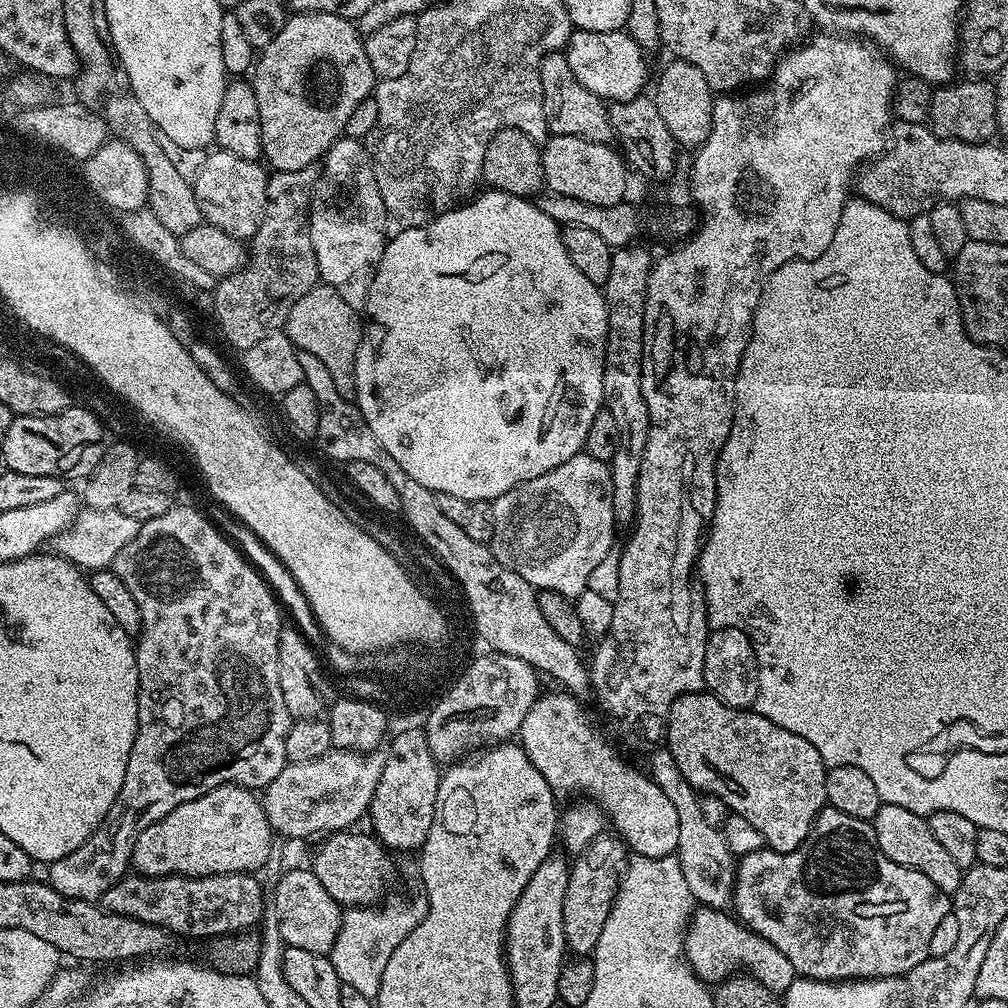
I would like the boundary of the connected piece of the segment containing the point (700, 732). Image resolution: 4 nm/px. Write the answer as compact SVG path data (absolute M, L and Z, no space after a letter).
M708 690L686 692L677 695L671 701L671 708L668 710L667 717L666 747L668 753L674 758L678 770L682 770L682 774L688 780L690 786L696 789L697 793L716 796L725 804L729 813L746 818L746 822L750 822L750 826L754 826L754 830L758 830L758 834L762 834L765 845L771 851L789 852L797 848L812 828L816 815L823 812L826 807L826 778L828 777L826 765L824 759L818 754L818 750L814 746L810 746L810 742L806 742L806 738L802 738L798 734L770 722L770 718L766 718L762 713L755 710L731 708L723 704L718 697L713 696Z

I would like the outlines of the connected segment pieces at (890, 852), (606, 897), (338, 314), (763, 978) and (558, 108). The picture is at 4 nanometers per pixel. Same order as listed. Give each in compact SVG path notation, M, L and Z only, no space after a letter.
M881 803L878 814L870 823L876 832L876 841L882 854L886 854L890 862L898 862L898 866L926 874L926 878L930 878L930 882L934 882L941 893L955 894L960 885L962 869L956 865L954 858L950 858L950 853L940 845L938 838L934 838L925 817L906 810L906 806Z
M601 834L585 846L583 852L571 861L568 889L564 895L564 943L569 953L584 958L595 953L602 926L612 913L616 894L626 864L626 844L615 835Z
M320 282L315 288L309 288L306 294L291 301L292 309L288 315L286 331L299 351L314 354L322 366L330 370L338 394L345 398L356 395L356 351L360 348L362 320L357 309L352 308L329 284Z
M707 906L699 910L691 913L690 927L686 932L686 963L701 980L726 980L735 973L732 971L736 967L740 967L752 968L754 979L774 993L782 994L792 985L794 973L786 954L779 952L768 940L757 936L739 919L727 916L727 911Z
M563 51L553 52L544 57L540 64L540 85L544 91L542 102L546 126L552 136L577 136L601 146L607 145L607 140L613 139L608 117L609 105L590 90L586 90L586 86L582 86L578 78L574 78L567 55Z

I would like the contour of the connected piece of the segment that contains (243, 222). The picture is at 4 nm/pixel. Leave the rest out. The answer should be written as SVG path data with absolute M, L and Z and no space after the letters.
M209 151L205 160L203 157L195 173L196 180L194 176L194 191L200 215L227 236L233 236L241 242L247 241L256 233L260 220L264 217L264 205L268 202L266 186L269 173L263 172L255 160L247 160L233 152L215 151Z

